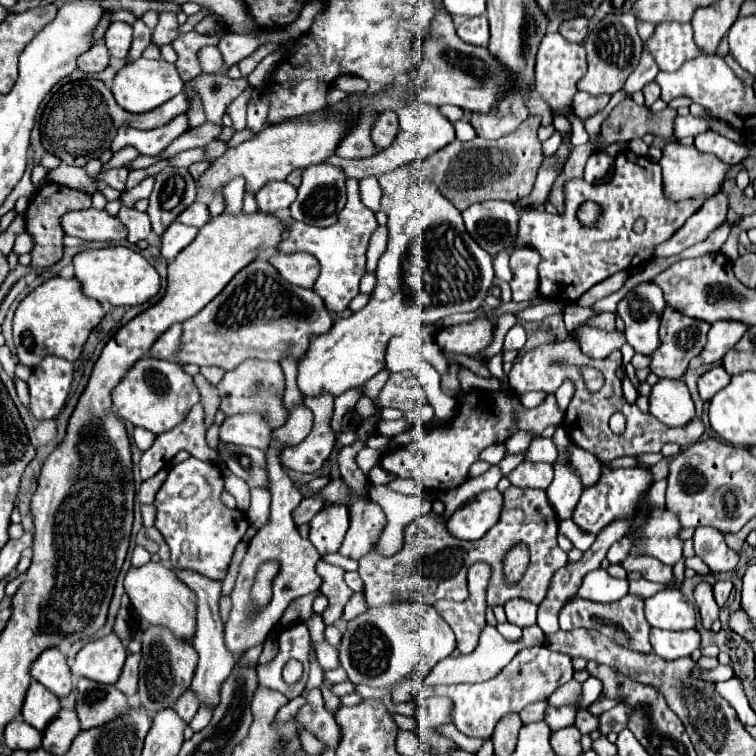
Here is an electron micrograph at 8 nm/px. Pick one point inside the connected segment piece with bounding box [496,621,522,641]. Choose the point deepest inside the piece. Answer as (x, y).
(507, 629)

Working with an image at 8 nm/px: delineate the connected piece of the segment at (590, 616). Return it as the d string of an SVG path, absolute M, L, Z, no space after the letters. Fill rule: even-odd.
M626 595L620 601L608 603L608 605L598 605L596 601L584 601L582 597L572 597L564 607L560 609L560 629L574 629L574 627L584 627L584 629L594 629L612 641L616 641L624 649L632 649L638 653L650 653L652 647L648 645L648 633L650 625L644 617L644 599L638 595Z

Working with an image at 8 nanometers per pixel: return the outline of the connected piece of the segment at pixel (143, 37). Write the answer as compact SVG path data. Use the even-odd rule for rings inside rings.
M140 19L132 25L132 29L134 29L134 41L132 41L128 59L138 59L142 55L142 51L152 43L152 29L148 29L144 25L144 21L140 21Z

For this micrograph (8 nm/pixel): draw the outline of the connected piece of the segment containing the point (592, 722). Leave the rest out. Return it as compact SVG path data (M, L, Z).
M587 708L579 709L575 719L575 726L581 734L590 734L592 731L598 730L599 719L593 716Z

